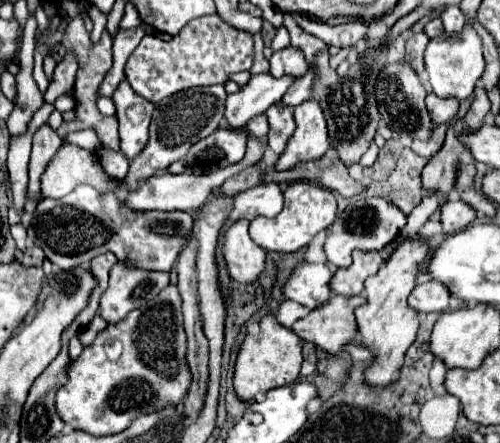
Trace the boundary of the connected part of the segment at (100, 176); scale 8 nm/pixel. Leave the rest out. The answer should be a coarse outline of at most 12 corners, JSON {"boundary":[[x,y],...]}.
{"boundary":[[63,145],[41,175],[43,197],[81,183],[113,187],[93,151]]}

